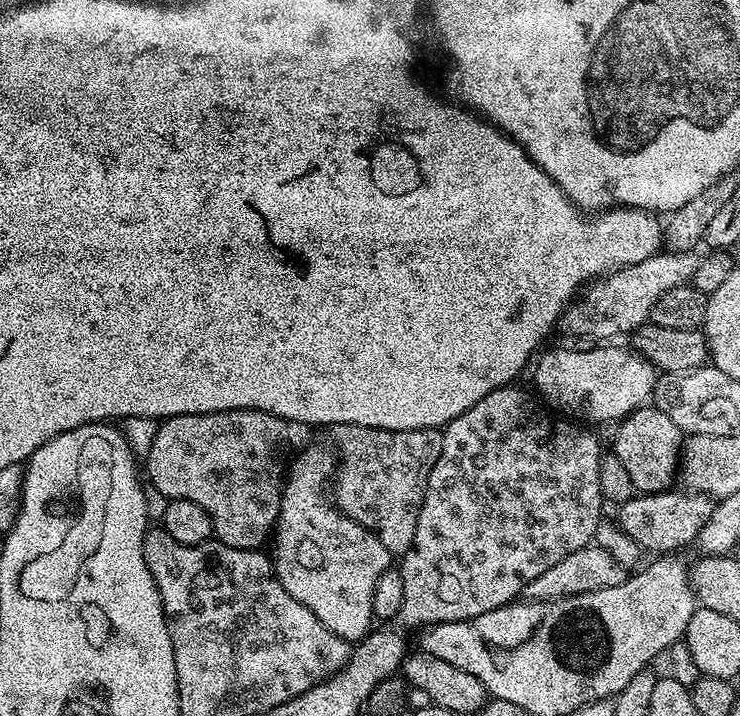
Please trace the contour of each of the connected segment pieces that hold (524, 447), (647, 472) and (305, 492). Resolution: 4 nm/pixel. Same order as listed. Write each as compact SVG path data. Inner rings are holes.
M517 386L499 388L482 402L476 402L466 410L466 414L460 414L448 424L445 424L442 431L442 454L438 454L438 462L434 462L434 470L428 475L428 485L424 491L424 501L418 514L418 526L414 530L414 542L410 550L405 552L398 564L398 571L402 578L402 610L399 614L401 621L408 624L441 624L442 622L458 622L478 618L478 614L486 614L490 610L498 610L504 604L513 603L523 593L524 588L538 574L546 574L550 566L555 566L566 558L574 550L582 550L586 545L593 543L596 535L596 527L599 526L602 513L600 504L602 497L598 486L598 466L602 455L602 444L595 431L587 432L587 427L573 422L571 419L559 420L547 407L540 408L539 399L531 400L522 389Z
M641 406L623 420L616 428L614 451L618 462L626 466L637 493L651 494L667 492L673 487L672 479L677 479L682 464L682 449L686 443L685 433L680 431L662 410L655 406Z
M312 444L294 460L286 472L282 506L270 540L272 569L276 571L276 576L282 586L286 586L289 594L298 598L298 602L302 602L306 610L313 612L318 622L326 626L326 630L338 634L338 638L343 640L359 642L368 635L374 624L374 586L378 578L382 578L382 574L393 567L394 557L369 528L363 528L354 518L340 511L330 499L330 481L338 467L337 459L333 455L331 457L320 445Z

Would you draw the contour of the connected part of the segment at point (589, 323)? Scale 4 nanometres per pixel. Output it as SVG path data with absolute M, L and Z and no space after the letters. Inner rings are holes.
M661 250L655 256L646 258L637 264L631 264L625 268L618 268L614 272L608 273L607 276L595 281L585 291L583 295L572 301L568 305L564 315L561 316L559 327L565 328L572 336L593 336L593 341L608 342L611 336L620 336L631 334L637 328L641 328L643 324L649 323L652 319L652 311L658 302L658 298L662 298L662 294L666 294L666 290L674 290L678 286L689 283L692 278L693 271L698 263L697 257L694 258L692 252L669 252Z

